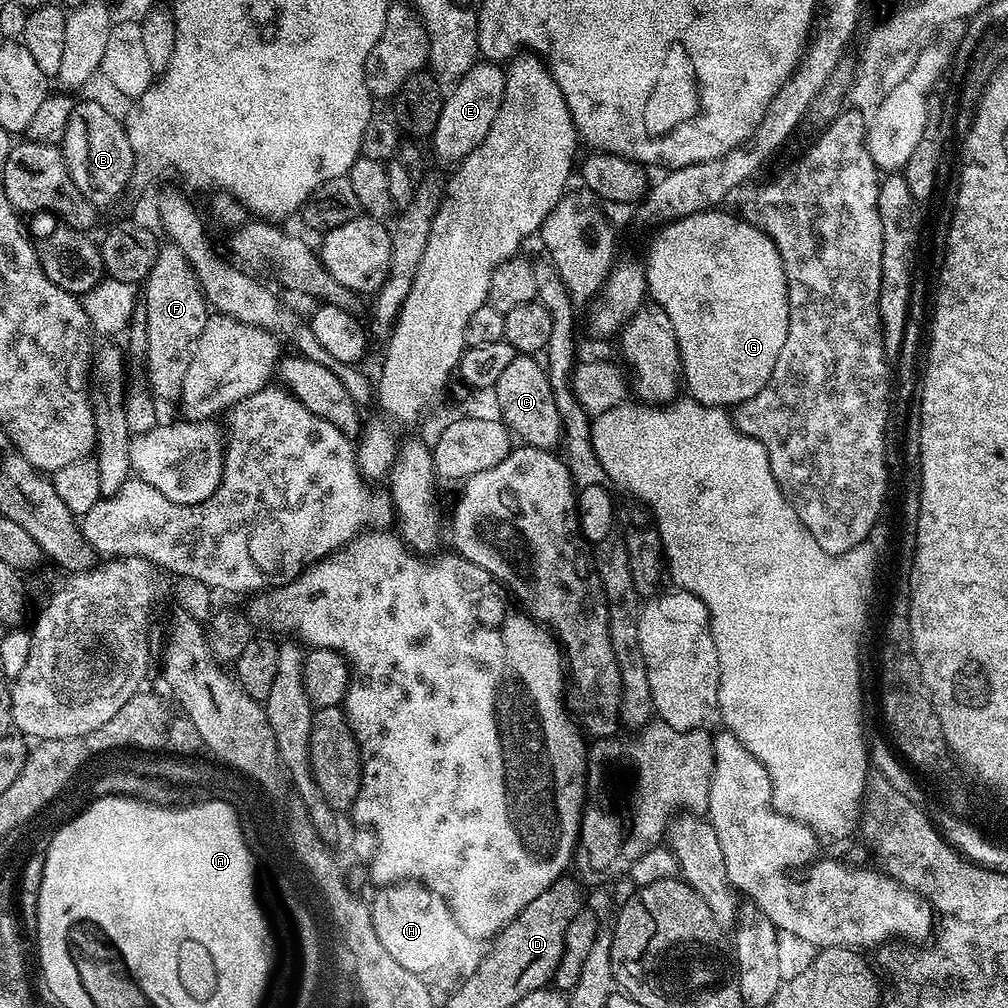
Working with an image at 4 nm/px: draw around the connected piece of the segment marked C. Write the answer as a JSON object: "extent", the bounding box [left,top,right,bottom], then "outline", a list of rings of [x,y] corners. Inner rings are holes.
{"extent":[492,354,564,451],"outline":[[[518,354],[502,370],[492,394],[496,396],[499,417],[523,445],[551,451],[557,447],[557,443],[561,443],[564,436],[563,428],[547,369],[540,360],[536,360],[539,359],[533,355]]]}

